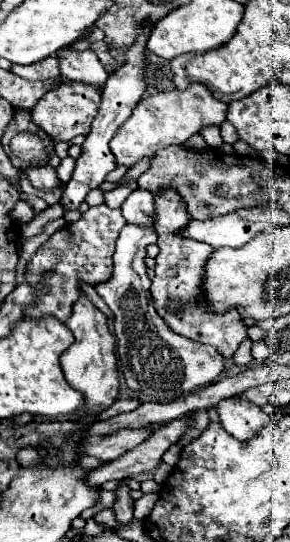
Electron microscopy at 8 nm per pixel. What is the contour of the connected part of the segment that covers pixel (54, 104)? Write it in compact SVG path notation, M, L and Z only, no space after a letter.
M62 81L58 87L48 91L36 105L30 109L32 123L38 125L54 143L58 141L70 141L78 135L88 135L90 133L90 123L94 115L98 113L98 103L100 103L102 89L82 83L82 81Z

